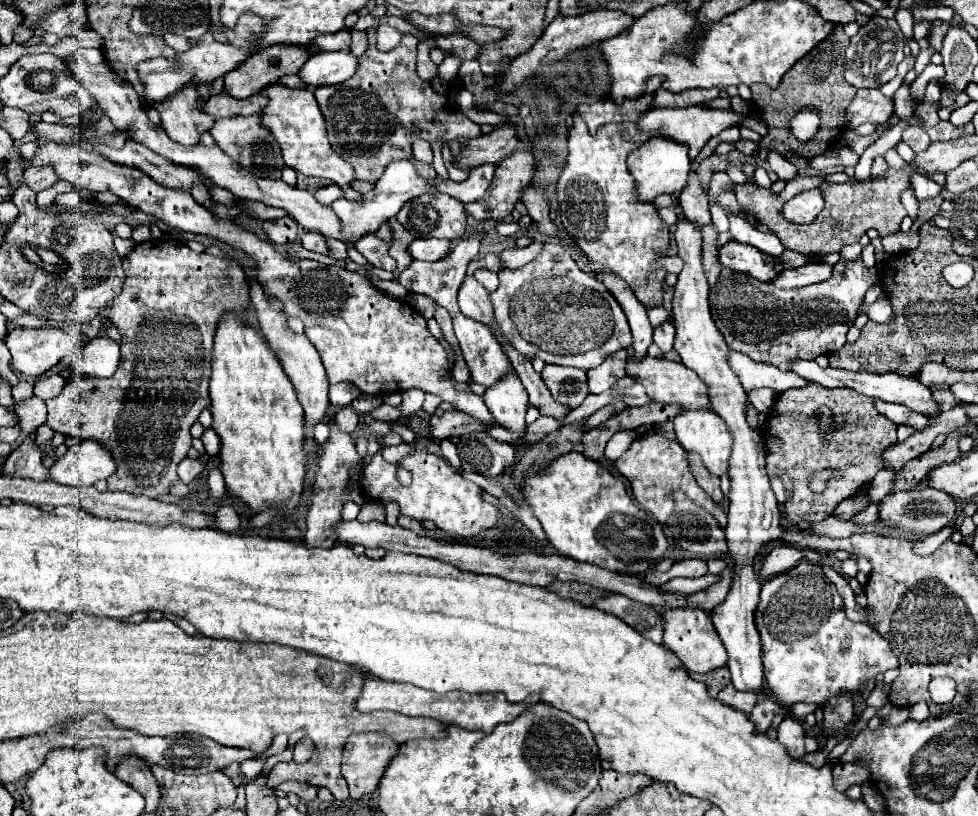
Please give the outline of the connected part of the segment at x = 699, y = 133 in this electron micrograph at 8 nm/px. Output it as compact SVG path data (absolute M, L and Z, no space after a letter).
M686 106L686 108L654 108L648 110L646 114L640 116L638 120L638 130L644 134L656 132L662 138L668 138L672 142L678 144L686 144L689 147L690 160L696 160L696 156L700 154L700 150L704 148L704 144L718 136L722 130L730 128L730 126L738 126L742 122L742 116L734 114L732 108L728 110L714 110L714 108L704 108L704 106Z

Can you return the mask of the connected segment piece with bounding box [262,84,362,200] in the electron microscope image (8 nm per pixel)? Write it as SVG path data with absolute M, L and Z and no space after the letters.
M282 84L266 86L262 92L266 92L270 98L270 102L266 104L264 114L262 114L262 124L266 128L270 128L274 138L280 142L284 164L304 176L330 178L334 184L338 184L344 190L348 200L360 200L362 194L354 192L348 186L354 180L352 166L348 162L344 162L344 158L340 158L328 142L326 122L324 122L322 112L318 110L320 106L314 98L314 92L308 88L288 88Z

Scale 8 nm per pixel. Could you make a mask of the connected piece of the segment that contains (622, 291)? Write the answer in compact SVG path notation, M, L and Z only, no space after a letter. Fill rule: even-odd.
M580 252L580 256L582 256L582 262L586 264L586 268L590 272L594 272L600 282L606 284L606 288L616 296L618 304L622 306L622 310L624 310L624 314L628 318L628 324L632 328L632 338L634 338L634 344L632 344L632 350L634 350L632 362L640 362L646 356L648 346L652 344L652 326L648 322L646 308L638 302L638 298L630 292L630 288L618 276L614 276L612 272L608 272L604 266L592 264L582 252Z

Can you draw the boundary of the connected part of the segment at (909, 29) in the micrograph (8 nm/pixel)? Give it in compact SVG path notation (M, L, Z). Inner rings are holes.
M900 8L896 10L896 22L906 38L913 39L914 8Z

